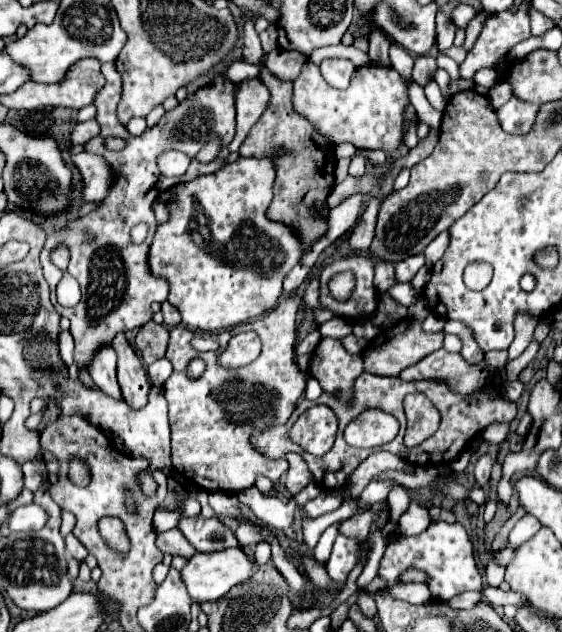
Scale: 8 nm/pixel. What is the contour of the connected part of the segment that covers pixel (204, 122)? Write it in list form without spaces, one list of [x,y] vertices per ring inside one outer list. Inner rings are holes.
[[[112,62],[104,64],[104,78],[106,78],[106,86],[98,92],[98,96],[94,100],[94,106],[98,108],[96,120],[98,120],[102,132],[100,132],[100,136],[92,138],[86,144],[86,152],[104,156],[112,164],[112,168],[118,172],[118,180],[112,188],[112,192],[108,194],[108,198],[104,200],[104,204],[96,212],[90,212],[88,216],[80,218],[78,222],[72,222],[72,226],[68,230],[48,236],[48,240],[42,248],[42,254],[40,254],[44,278],[48,280],[50,292],[52,292],[52,296],[50,296],[52,304],[72,324],[70,332],[76,340],[74,358],[76,358],[78,366],[86,366],[90,362],[90,358],[94,356],[94,350],[102,348],[104,344],[110,344],[114,334],[126,332],[132,328],[140,328],[146,322],[150,322],[152,320],[150,304],[164,302],[168,296],[168,284],[160,278],[152,278],[152,274],[148,270],[148,248],[150,248],[152,236],[156,232],[152,202],[164,190],[168,190],[168,178],[164,178],[156,166],[158,154],[168,148],[186,152],[192,158],[192,162],[190,162],[188,172],[184,176],[180,176],[178,180],[188,182],[202,174],[212,174],[216,168],[222,168],[222,162],[230,154],[226,150],[226,156],[220,156],[212,164],[196,162],[194,156],[210,140],[210,134],[222,134],[222,142],[224,142],[224,146],[228,146],[236,132],[234,84],[224,82],[222,72],[214,76],[214,84],[210,88],[202,88],[196,94],[188,96],[182,104],[178,104],[178,108],[174,112],[166,112],[166,116],[160,120],[160,124],[156,128],[146,130],[140,138],[132,138],[128,134],[128,130],[116,118],[116,106],[120,102],[122,82],[120,82],[120,74],[116,72],[116,66]],[[108,138],[124,140],[124,148],[110,150],[106,146]],[[140,222],[148,224],[148,238],[142,244],[134,244],[130,232]],[[60,240],[70,250],[70,262],[68,262],[66,270],[60,270],[50,260],[52,252],[58,248]],[[64,272],[74,276],[82,288],[82,300],[74,308],[62,308],[56,302],[54,290]]]

